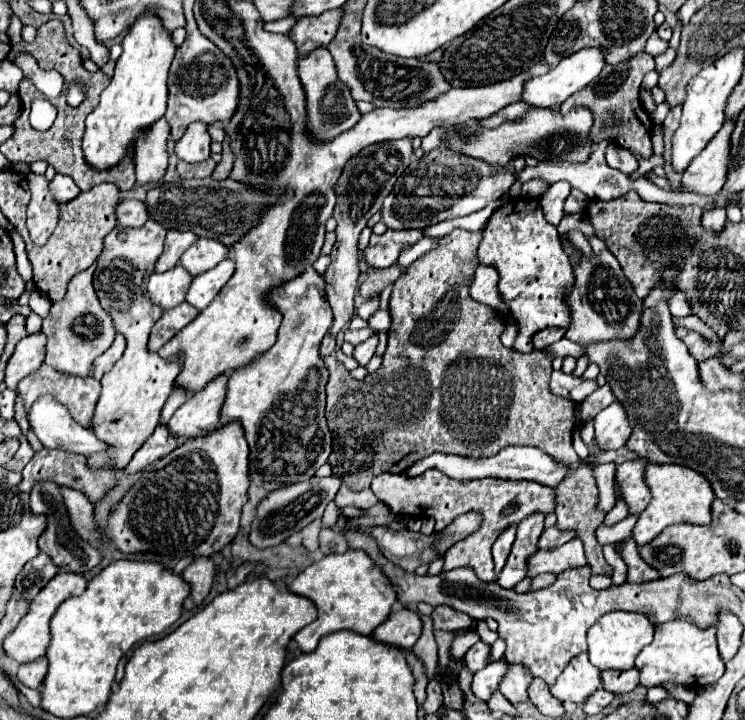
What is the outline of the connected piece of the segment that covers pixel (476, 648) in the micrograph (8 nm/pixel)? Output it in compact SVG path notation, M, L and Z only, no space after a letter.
M480 640L480 642L476 642L476 644L466 652L466 664L468 664L470 672L478 672L478 670L482 670L482 668L488 664L488 660L490 660L490 650L492 650L492 646Z

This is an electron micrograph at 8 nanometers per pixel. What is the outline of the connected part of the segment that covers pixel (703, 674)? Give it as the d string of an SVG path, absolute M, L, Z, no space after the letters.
M672 620L656 626L654 642L648 644L636 658L640 670L640 684L644 688L660 686L664 682L676 682L684 686L708 686L724 674L724 662L718 654L716 628L700 630L690 620Z

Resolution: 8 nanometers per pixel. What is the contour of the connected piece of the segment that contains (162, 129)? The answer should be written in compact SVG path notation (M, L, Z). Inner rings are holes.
M166 118L156 120L150 126L150 132L138 140L136 148L136 182L138 184L158 184L168 170L168 136L170 126L166 124Z

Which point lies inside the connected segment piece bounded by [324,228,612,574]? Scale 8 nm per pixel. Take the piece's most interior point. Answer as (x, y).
(447, 385)

